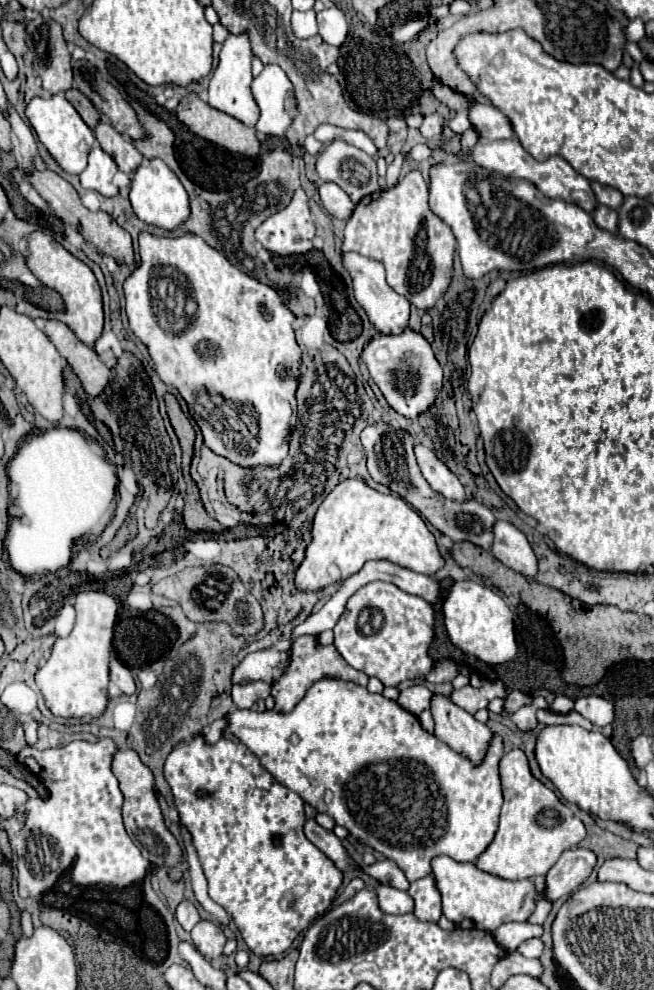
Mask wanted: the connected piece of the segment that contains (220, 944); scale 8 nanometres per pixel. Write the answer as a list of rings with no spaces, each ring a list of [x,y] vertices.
[[[199,921],[193,931],[191,931],[191,937],[193,937],[193,943],[195,947],[209,959],[215,959],[223,953],[223,947],[225,947],[225,941],[227,937],[223,935],[221,927],[215,923],[215,921]]]

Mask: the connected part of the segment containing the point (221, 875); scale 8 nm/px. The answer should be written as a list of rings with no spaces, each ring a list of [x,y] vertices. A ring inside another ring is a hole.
[[[195,735],[179,743],[165,761],[165,779],[171,785],[181,823],[193,835],[209,883],[209,897],[233,917],[253,953],[261,957],[285,953],[295,937],[331,905],[343,881],[343,873],[335,863],[303,835],[303,799],[263,769],[243,743],[231,739],[205,745],[203,737]],[[273,835],[281,835],[279,845],[273,845]]]

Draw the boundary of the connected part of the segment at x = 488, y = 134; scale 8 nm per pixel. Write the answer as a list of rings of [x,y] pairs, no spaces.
[[[479,101],[475,107],[469,109],[469,121],[477,129],[479,137],[483,137],[487,141],[513,137],[513,129],[511,129],[507,117],[487,101]]]

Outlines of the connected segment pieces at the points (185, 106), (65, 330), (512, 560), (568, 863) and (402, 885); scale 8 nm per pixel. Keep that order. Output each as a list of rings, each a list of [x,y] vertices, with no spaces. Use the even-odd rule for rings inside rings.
[[[189,93],[187,97],[181,99],[181,103],[177,107],[177,117],[179,117],[181,123],[185,123],[189,127],[189,131],[193,131],[195,135],[199,135],[199,137],[203,137],[203,139],[207,139],[215,145],[225,147],[231,153],[239,153],[239,155],[247,155],[247,157],[257,157],[259,155],[261,145],[257,141],[257,135],[255,135],[253,127],[247,127],[247,125],[239,123],[237,119],[233,119],[231,115],[213,109],[209,103],[201,101],[195,93]]]
[[[53,319],[45,321],[45,335],[53,341],[57,351],[73,367],[85,393],[89,397],[99,395],[103,387],[111,381],[113,373],[103,361],[99,361],[97,353],[85,343],[81,343],[77,335],[61,321],[53,321]]]
[[[495,521],[491,553],[513,571],[527,577],[535,577],[537,573],[537,559],[527,537],[509,521]]]
[[[567,849],[559,861],[545,875],[545,889],[537,895],[537,899],[557,901],[563,895],[573,893],[593,871],[595,855],[587,849]]]
[[[389,859],[379,861],[379,863],[371,865],[371,867],[365,867],[365,871],[371,877],[375,877],[379,883],[387,883],[387,885],[393,885],[393,887],[403,889],[403,891],[407,891],[407,887],[409,887],[409,881],[405,879],[403,871]]]

